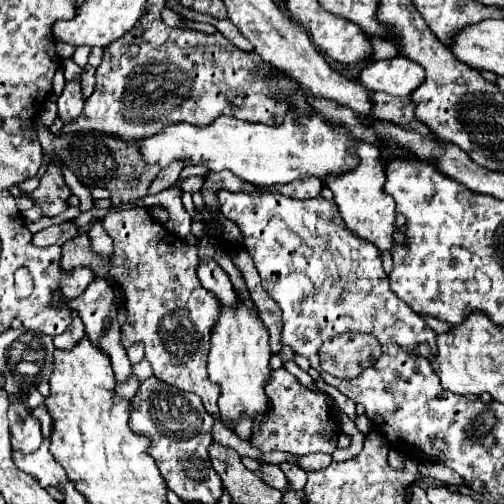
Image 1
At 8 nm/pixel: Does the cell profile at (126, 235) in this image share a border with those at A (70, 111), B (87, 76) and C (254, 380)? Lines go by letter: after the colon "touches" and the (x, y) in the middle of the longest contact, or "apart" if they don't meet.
A: apart
B: apart
C: touches (207, 370)

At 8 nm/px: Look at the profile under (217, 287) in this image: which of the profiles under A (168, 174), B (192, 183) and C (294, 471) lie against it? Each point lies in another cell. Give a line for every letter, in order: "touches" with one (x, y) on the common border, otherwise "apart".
A: apart
B: apart
C: apart

